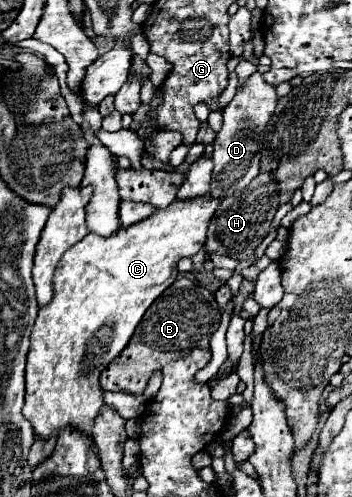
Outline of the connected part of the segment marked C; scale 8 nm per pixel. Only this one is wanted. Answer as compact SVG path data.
M211 195L185 201L175 199L169 207L155 209L153 215L145 217L143 221L117 229L117 233L111 237L89 233L59 259L53 275L53 299L49 305L39 307L39 315L31 331L31 349L27 355L23 415L33 425L35 435L49 437L49 433L67 425L91 433L93 419L103 405L103 389L99 385L101 371L125 349L151 303L177 279L179 259L183 255L193 257L201 251L207 241L209 221L219 203L221 199Z

